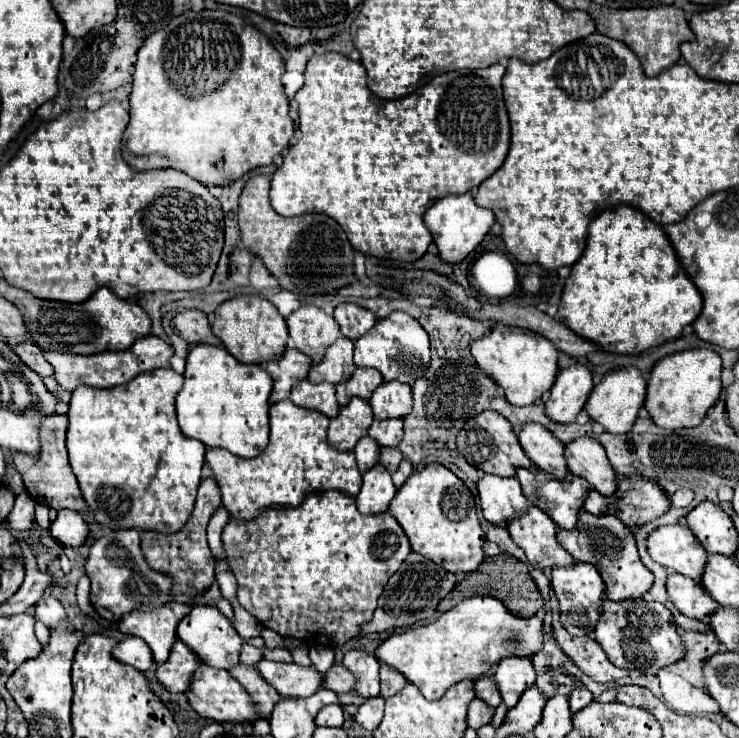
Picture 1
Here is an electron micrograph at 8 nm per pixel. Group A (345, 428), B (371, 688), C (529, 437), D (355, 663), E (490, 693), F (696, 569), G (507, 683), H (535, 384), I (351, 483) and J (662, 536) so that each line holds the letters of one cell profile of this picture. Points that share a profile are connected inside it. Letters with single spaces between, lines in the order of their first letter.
A
B D
C
E
F J
G
H
I

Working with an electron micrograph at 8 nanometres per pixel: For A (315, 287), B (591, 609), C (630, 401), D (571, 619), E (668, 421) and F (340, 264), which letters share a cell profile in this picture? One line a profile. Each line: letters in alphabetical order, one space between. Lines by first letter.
A F
B D
C
E

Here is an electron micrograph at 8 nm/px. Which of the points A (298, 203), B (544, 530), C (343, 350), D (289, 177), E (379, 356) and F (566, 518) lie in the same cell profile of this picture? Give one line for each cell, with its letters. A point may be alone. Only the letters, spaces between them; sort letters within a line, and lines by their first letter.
A D
B
C
E
F

